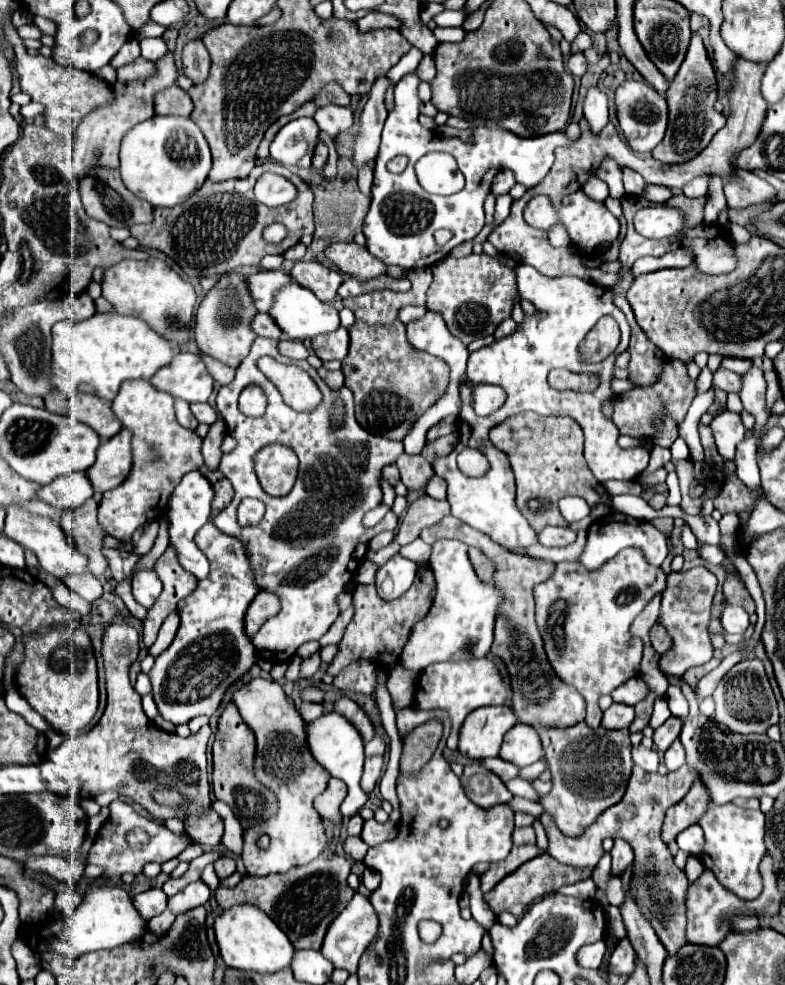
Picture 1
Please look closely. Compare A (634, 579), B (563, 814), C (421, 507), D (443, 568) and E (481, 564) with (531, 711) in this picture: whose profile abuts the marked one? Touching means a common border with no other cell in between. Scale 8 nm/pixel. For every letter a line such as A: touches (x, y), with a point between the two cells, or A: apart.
A: touches (545, 651)
B: touches (559, 727)
C: touches (433, 524)
D: touches (496, 615)
E: touches (487, 558)

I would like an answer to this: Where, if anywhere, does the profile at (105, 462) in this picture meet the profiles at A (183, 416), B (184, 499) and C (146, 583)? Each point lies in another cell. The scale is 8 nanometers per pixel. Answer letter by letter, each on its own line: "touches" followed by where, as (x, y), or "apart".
A: apart
B: apart
C: apart

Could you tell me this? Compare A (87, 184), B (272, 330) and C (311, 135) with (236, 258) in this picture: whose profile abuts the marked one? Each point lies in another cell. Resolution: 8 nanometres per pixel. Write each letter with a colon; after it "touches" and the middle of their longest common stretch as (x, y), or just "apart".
A: touches (145, 223)
B: apart
C: touches (280, 164)

